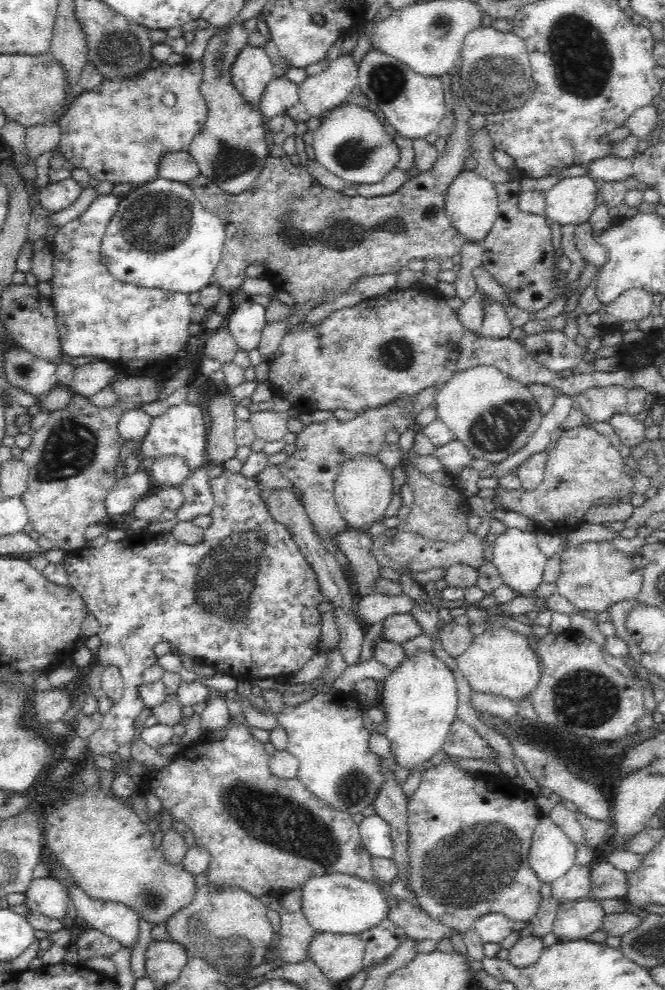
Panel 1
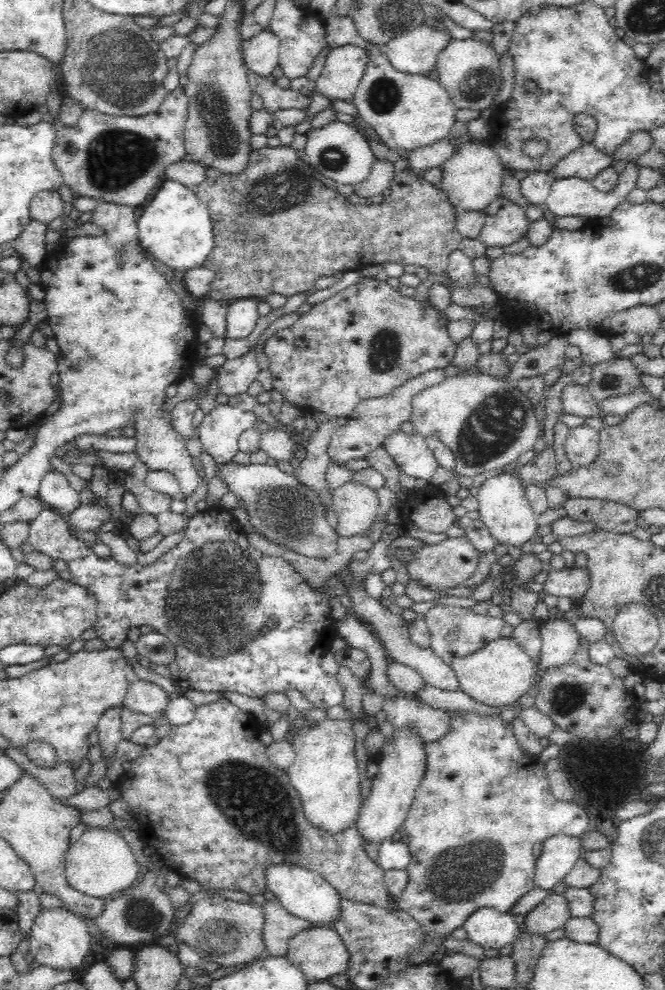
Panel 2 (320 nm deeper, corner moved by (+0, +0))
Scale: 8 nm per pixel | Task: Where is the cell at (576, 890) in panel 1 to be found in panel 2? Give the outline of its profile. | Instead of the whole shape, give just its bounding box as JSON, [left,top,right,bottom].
[523,894,570,936]

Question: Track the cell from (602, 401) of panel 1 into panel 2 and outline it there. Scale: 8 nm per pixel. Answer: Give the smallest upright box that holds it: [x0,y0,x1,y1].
[589,358,642,400]

